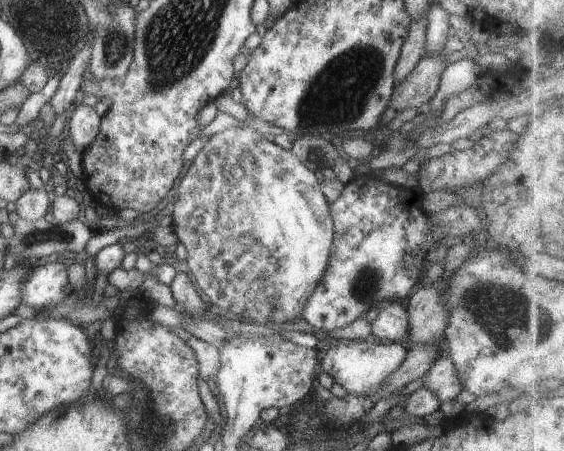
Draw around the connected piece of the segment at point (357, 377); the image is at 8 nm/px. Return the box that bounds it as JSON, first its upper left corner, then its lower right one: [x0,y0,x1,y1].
[319,339,408,396]

